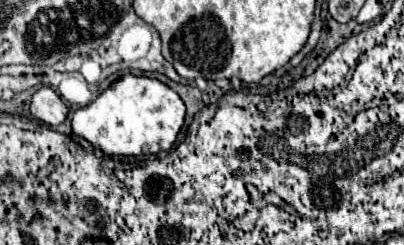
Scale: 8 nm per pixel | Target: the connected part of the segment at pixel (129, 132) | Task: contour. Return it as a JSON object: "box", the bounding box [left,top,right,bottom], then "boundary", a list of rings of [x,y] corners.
{"box":[72,74,186,156],"boundary":[[[126,74],[110,84],[94,102],[78,108],[72,116],[72,130],[86,138],[106,156],[158,154],[172,148],[184,124],[186,106],[182,98],[156,78]]]}

